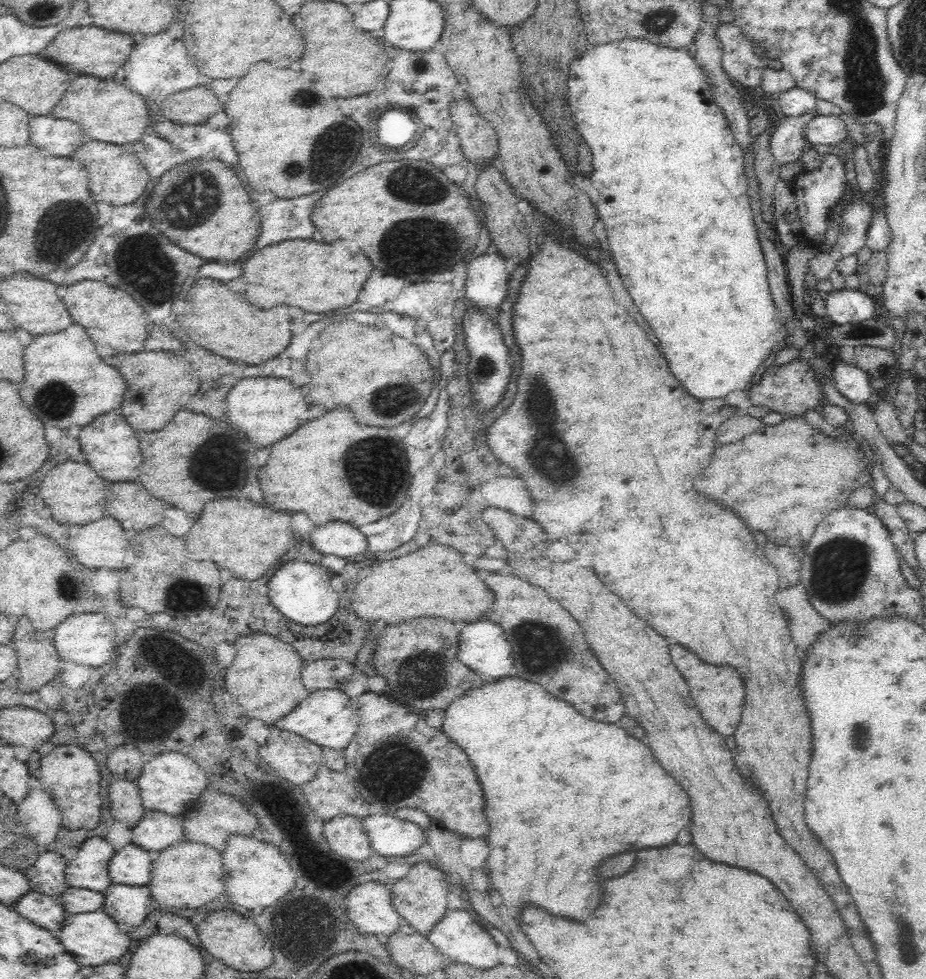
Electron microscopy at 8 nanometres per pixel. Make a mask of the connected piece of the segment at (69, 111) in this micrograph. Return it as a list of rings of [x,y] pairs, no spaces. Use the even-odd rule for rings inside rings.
[[[92,75],[76,78],[50,115],[62,120],[74,120],[94,140],[117,145],[140,140],[149,122],[148,110],[140,94],[128,92],[124,86],[118,86],[112,80],[100,80]]]

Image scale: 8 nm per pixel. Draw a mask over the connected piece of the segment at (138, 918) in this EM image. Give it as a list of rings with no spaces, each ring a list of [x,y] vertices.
[[[113,884],[102,894],[102,911],[124,928],[140,926],[151,913],[151,909],[155,908],[148,886]]]

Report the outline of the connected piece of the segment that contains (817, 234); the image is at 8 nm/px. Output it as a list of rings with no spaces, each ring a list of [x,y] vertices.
[[[836,153],[824,155],[822,165],[818,170],[806,172],[805,175],[794,180],[792,183],[795,206],[801,216],[801,236],[812,245],[819,246],[824,240],[824,233],[828,228],[828,216],[834,208],[834,204],[840,204],[844,195],[844,164],[838,159]]]

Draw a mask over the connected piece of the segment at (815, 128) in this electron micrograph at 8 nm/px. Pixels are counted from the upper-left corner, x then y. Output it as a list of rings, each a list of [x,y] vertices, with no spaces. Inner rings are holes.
[[[816,115],[805,130],[805,139],[809,146],[836,144],[846,138],[846,125],[838,116]]]

